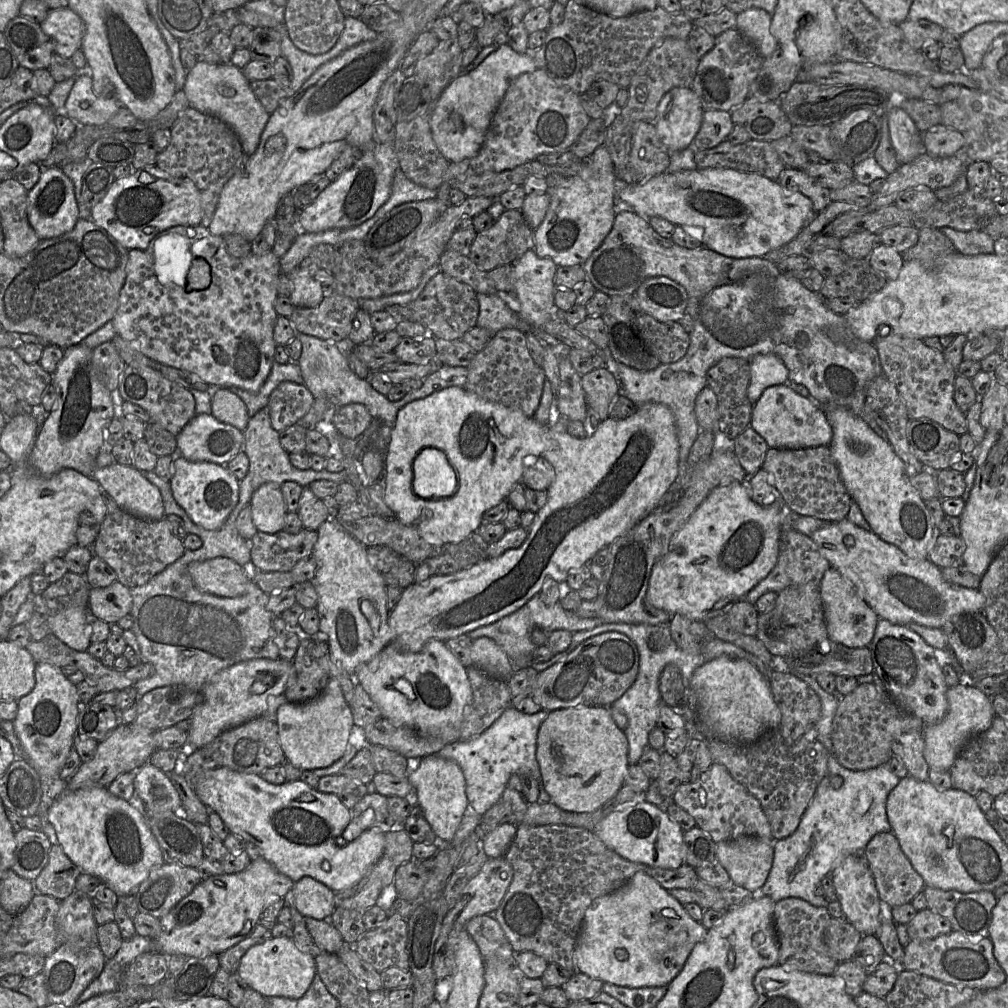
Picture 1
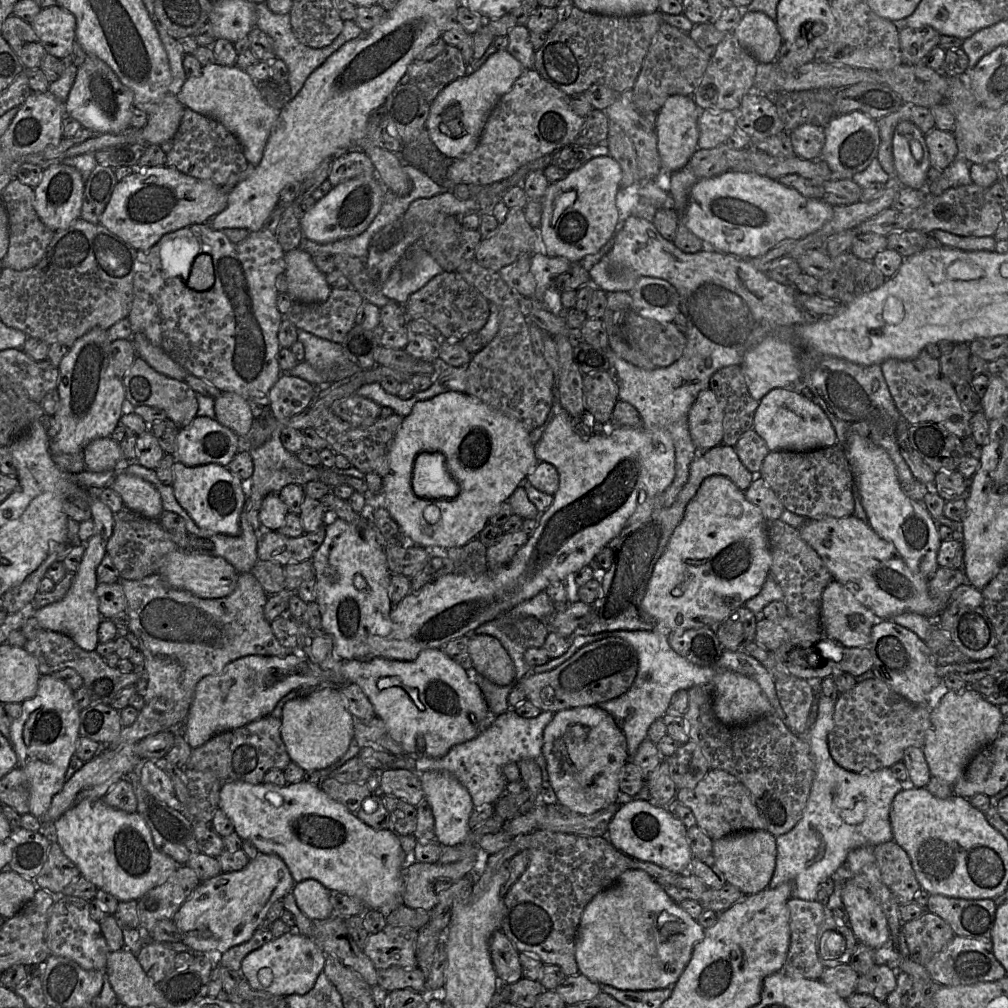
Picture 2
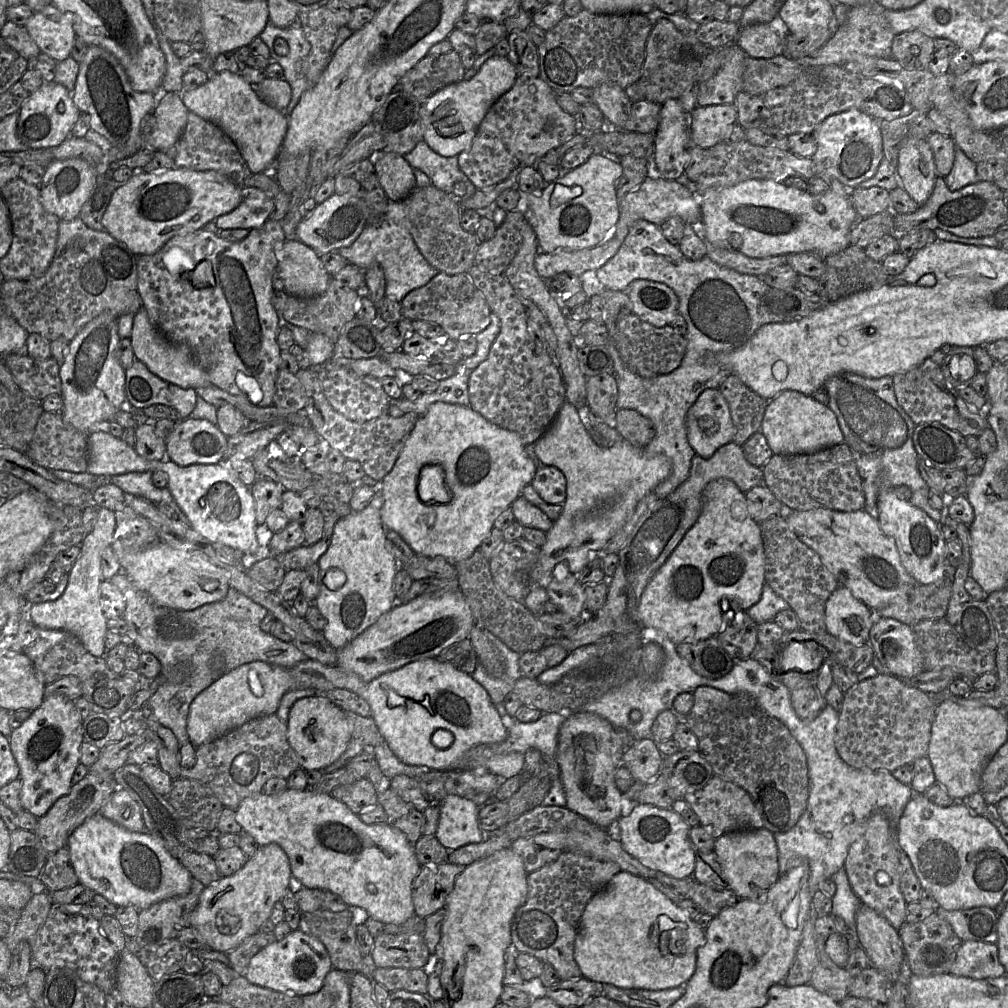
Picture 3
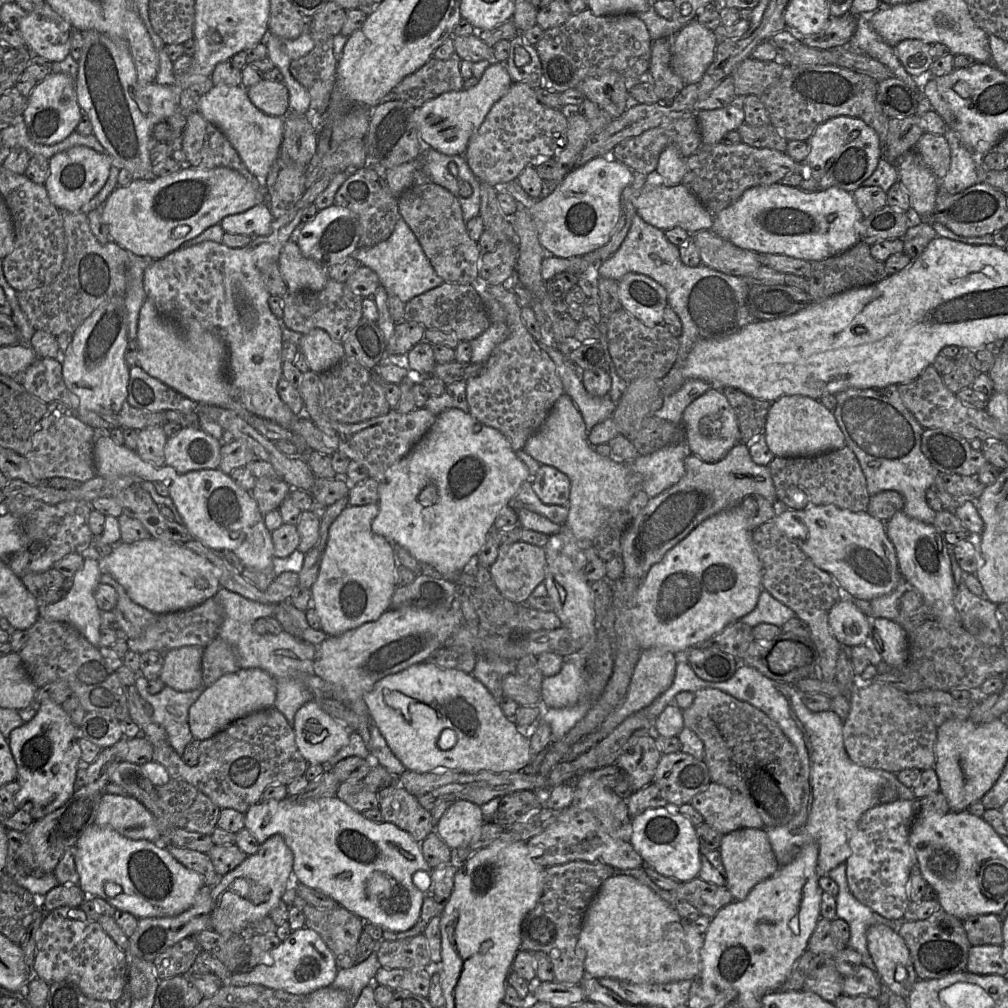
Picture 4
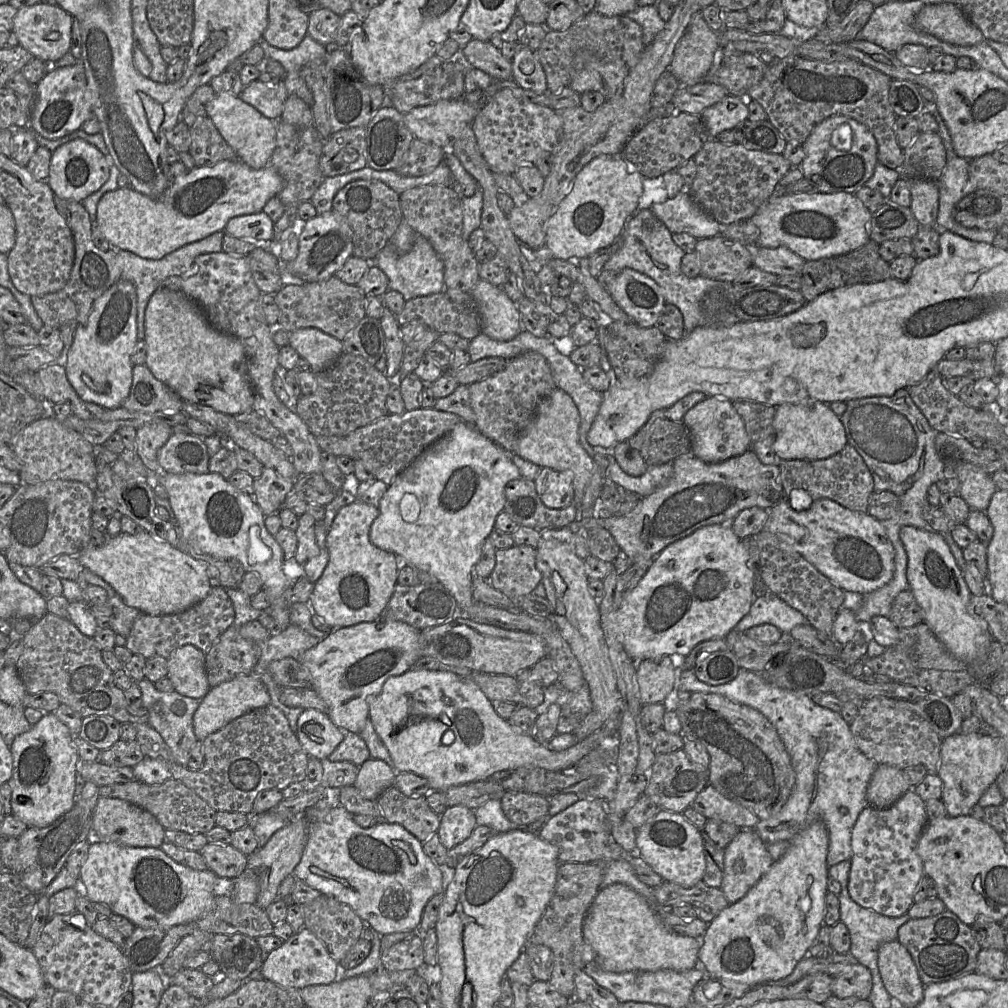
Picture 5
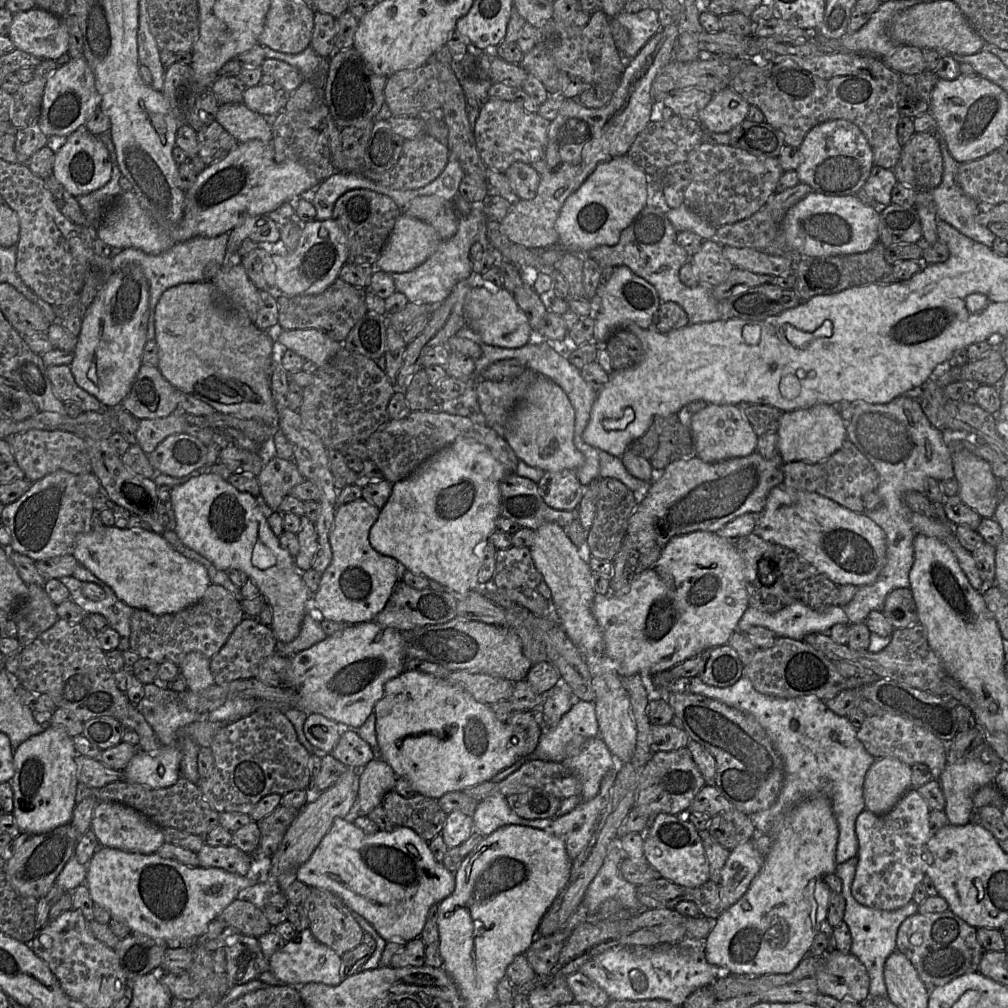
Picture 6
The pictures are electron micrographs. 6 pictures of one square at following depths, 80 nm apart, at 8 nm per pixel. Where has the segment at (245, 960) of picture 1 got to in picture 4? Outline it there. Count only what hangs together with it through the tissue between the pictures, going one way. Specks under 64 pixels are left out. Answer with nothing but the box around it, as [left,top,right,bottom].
[223,927,337,995]

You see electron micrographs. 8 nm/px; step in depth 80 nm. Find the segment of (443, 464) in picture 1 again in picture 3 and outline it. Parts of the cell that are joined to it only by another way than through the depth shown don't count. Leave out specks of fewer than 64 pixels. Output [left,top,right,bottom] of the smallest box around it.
[417,465,450,503]

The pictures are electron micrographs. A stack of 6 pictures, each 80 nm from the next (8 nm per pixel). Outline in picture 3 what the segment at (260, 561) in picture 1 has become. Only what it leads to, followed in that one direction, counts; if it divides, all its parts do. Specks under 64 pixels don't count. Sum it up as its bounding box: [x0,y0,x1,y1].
[274,513,339,571]

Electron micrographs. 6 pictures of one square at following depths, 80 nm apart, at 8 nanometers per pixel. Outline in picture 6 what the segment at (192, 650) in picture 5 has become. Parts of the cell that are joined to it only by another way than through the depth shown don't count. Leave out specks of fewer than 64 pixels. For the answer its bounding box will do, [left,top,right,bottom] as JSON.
[179,652,215,692]

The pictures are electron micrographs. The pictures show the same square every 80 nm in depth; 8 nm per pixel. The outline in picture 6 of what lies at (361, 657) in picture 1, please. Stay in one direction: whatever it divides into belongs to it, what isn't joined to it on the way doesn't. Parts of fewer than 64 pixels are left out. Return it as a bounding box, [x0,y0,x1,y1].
[313,498,398,624]

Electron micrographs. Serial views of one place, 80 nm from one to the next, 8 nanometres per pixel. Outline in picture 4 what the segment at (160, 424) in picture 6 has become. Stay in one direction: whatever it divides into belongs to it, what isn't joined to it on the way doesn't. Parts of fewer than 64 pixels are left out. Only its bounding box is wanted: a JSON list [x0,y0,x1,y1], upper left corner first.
[136,426,167,467]

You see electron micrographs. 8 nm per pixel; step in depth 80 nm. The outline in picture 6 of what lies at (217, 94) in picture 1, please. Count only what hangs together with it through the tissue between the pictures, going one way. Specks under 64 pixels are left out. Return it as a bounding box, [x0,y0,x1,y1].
[216,103,273,143]

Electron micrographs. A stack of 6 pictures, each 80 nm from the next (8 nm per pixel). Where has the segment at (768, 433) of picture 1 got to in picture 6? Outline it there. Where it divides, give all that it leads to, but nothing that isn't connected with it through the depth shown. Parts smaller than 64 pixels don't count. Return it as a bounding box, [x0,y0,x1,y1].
[777,404,847,464]

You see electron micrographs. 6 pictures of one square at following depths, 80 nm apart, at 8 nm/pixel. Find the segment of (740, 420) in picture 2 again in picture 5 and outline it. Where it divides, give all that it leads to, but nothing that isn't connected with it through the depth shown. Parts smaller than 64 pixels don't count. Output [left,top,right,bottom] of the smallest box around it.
[732,400,774,444]

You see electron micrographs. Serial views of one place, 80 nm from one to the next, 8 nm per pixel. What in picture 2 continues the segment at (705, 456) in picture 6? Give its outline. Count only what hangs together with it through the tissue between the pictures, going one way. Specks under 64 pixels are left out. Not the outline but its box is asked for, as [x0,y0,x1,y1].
[688,389,723,453]

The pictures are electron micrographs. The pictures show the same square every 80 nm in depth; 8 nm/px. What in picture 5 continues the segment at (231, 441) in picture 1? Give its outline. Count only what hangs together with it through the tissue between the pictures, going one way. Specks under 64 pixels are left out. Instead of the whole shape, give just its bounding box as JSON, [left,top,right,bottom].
[158,434,210,474]

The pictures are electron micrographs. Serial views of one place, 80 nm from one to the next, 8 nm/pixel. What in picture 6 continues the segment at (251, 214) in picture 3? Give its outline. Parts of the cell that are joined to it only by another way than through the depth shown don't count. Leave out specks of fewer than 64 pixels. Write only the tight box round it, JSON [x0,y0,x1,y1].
[227,214,280,265]

